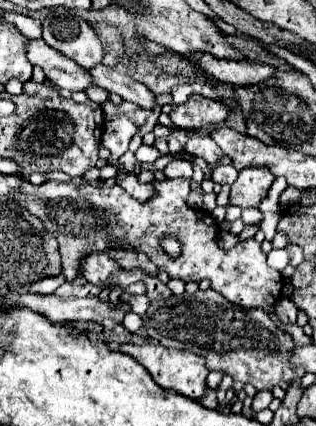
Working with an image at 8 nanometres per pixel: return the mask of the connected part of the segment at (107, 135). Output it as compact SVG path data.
M118 117L118 119L112 119L110 123L106 123L104 135L102 135L102 145L106 149L110 149L110 153L112 153L112 157L108 157L108 161L106 161L106 165L118 167L116 161L128 151L128 143L136 131L138 131L138 127L126 117Z

